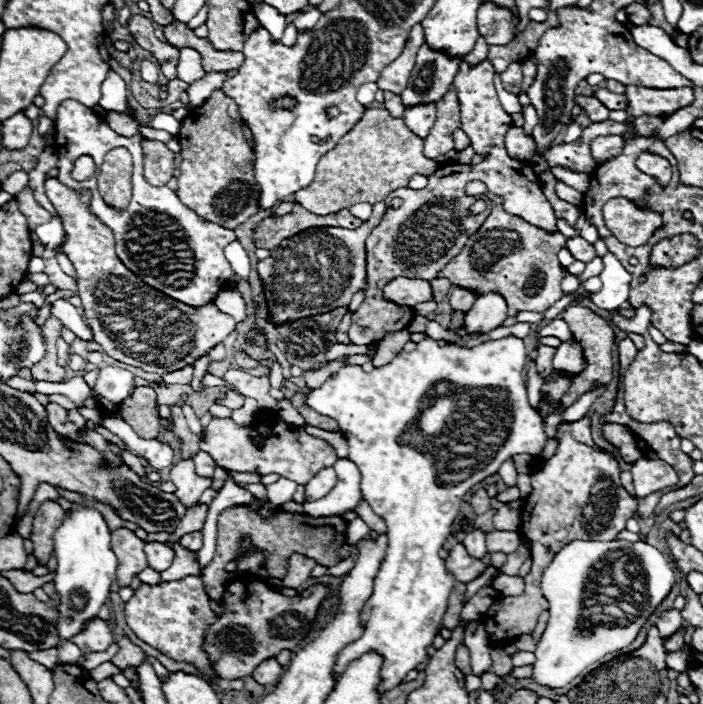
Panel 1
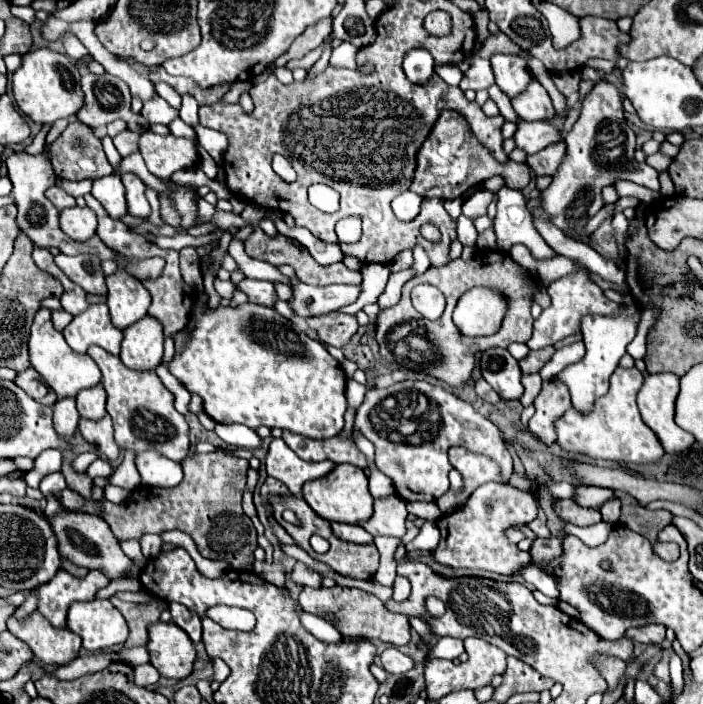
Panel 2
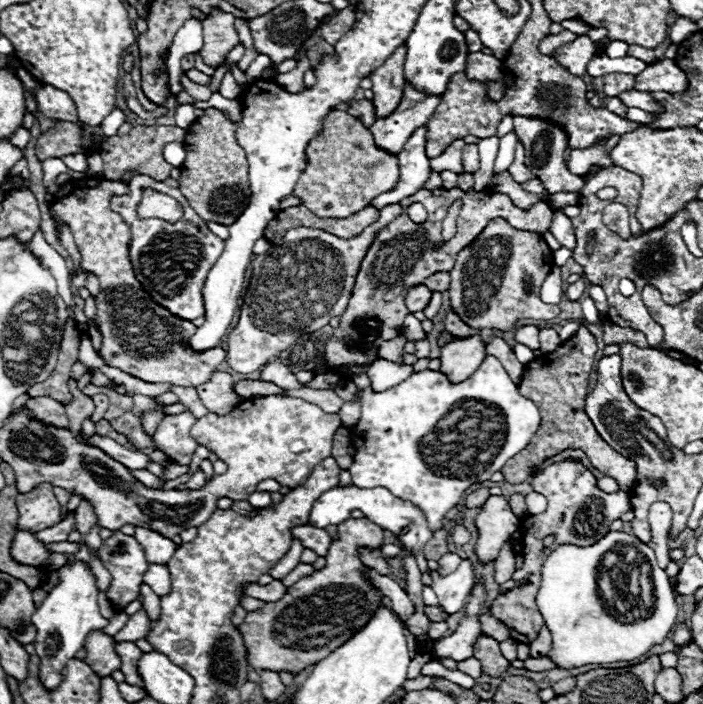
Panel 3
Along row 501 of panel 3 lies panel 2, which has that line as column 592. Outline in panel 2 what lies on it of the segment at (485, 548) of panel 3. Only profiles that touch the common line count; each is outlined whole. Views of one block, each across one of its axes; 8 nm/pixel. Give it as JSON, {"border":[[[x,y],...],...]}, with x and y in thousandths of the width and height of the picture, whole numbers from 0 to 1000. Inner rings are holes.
{"border":[[[819,688],[819,713],[825,719],[834,722],[845,722],[845,719],[856,719],[862,710],[873,707],[873,696],[865,693],[845,693],[845,690],[825,690]]]}

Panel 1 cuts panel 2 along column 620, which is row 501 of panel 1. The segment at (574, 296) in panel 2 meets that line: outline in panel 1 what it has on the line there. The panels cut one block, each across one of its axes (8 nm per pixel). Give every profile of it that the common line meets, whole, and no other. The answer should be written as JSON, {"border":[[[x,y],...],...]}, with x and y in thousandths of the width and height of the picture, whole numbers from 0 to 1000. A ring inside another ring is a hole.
{"border":[[[475,665],[455,668],[438,688],[435,688],[435,713],[461,707],[478,690],[478,670]]]}

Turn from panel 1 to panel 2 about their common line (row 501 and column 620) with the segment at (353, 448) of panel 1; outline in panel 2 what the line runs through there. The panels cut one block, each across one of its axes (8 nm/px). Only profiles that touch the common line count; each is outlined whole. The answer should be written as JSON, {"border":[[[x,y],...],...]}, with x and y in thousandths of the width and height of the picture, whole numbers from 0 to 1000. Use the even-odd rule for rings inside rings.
{"border":[[[876,523],[873,531],[868,534],[868,554],[853,563],[842,582],[836,588],[828,588],[822,582],[817,582],[817,577],[811,582],[805,582],[802,591],[797,591],[791,597],[791,631],[805,639],[805,642],[817,642],[817,645],[828,645],[839,653],[873,653],[873,656],[902,656],[902,659],[927,659],[936,656],[945,648],[945,636],[936,628],[933,616],[913,599],[910,585],[908,585],[908,574],[905,574],[905,560],[916,545],[916,531],[908,523]]]}

